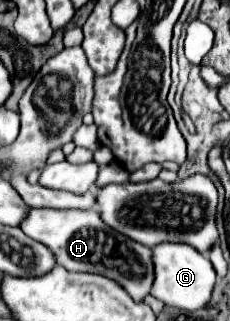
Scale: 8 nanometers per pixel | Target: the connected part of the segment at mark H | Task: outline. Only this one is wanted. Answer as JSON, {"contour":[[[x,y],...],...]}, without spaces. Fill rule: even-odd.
{"contour":[[[31,209],[29,217],[21,223],[21,229],[35,241],[41,241],[43,245],[47,245],[53,255],[57,257],[57,263],[63,265],[69,271],[83,271],[83,273],[97,273],[103,277],[109,277],[113,281],[117,281],[123,289],[127,289],[127,293],[141,303],[149,293],[151,293],[151,283],[155,281],[155,267],[151,265],[151,249],[135,243],[133,239],[127,239],[123,233],[107,227],[107,223],[103,223],[103,219],[99,219],[99,211],[97,209]]]}

